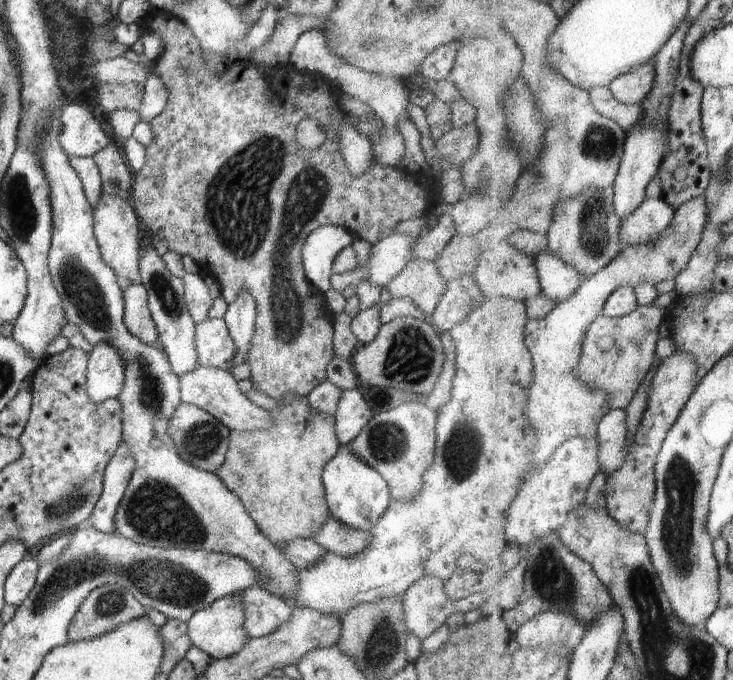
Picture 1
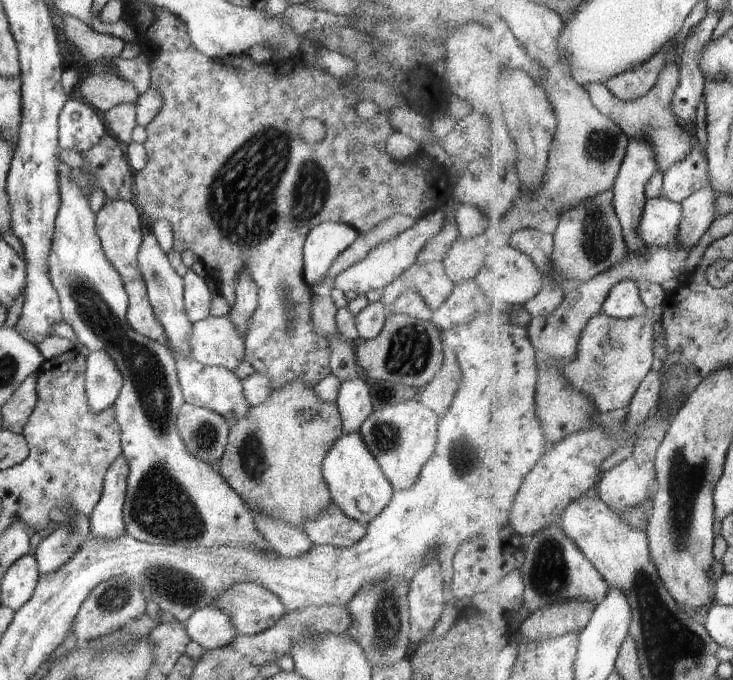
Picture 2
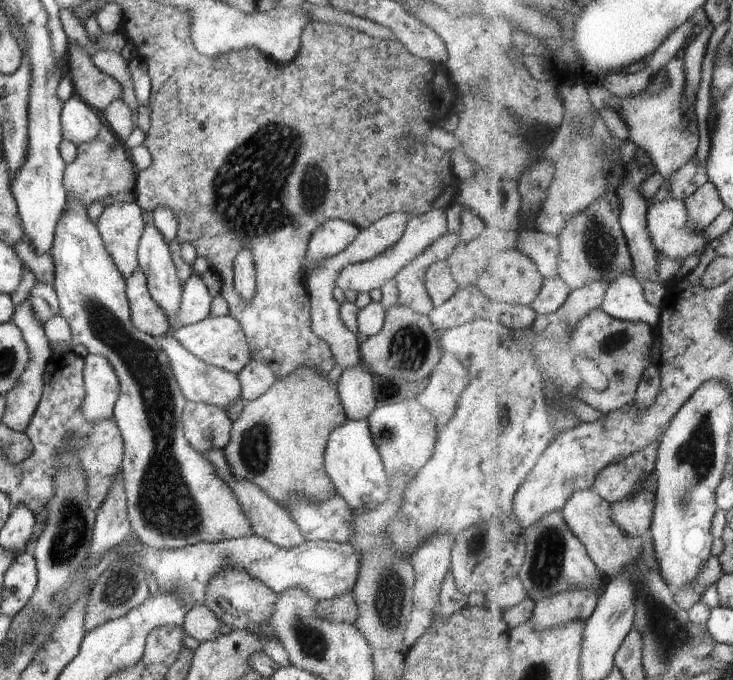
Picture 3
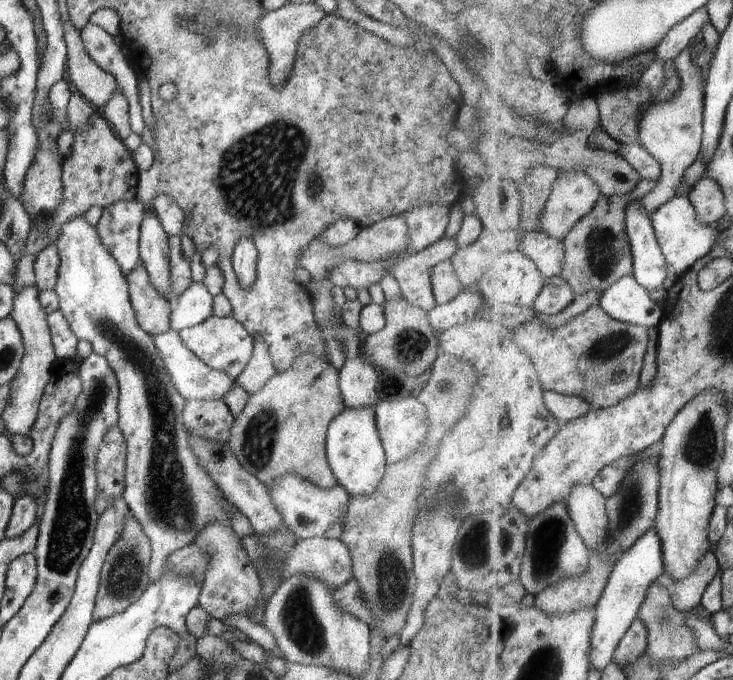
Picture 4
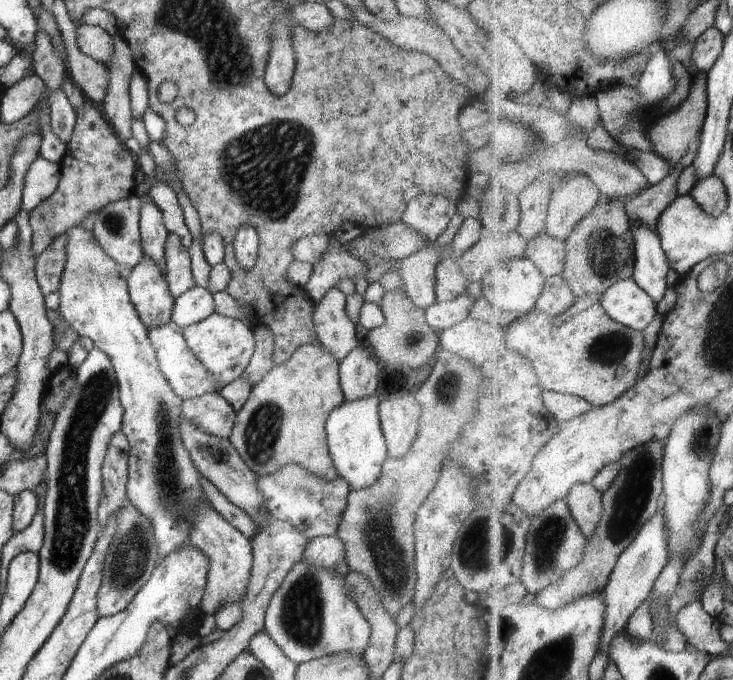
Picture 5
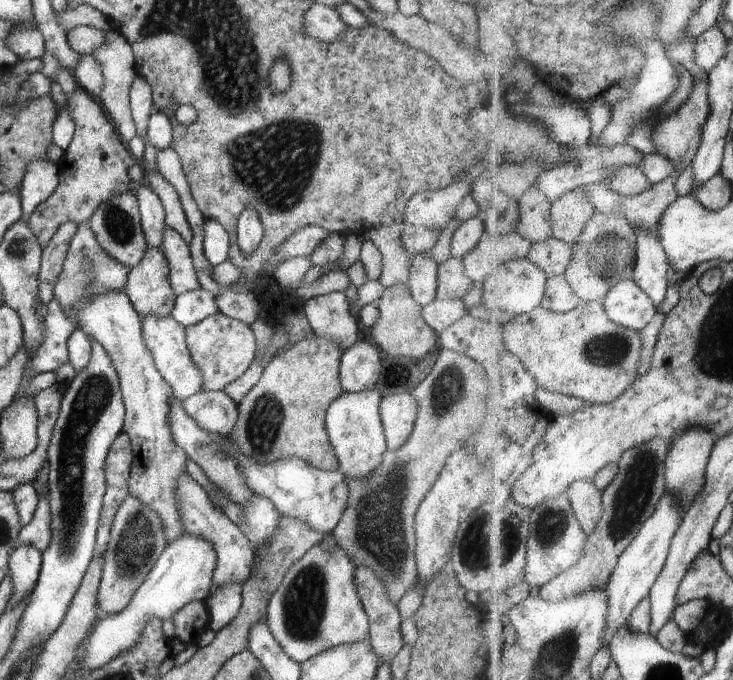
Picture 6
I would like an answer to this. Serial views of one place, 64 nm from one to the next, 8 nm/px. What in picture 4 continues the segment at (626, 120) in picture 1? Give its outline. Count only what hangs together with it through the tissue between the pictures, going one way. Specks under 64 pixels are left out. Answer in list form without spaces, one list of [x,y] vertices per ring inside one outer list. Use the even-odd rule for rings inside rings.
[[[691,45],[675,59],[682,82],[684,82],[682,84],[684,88],[678,92],[678,96],[674,100],[663,99],[662,102],[644,104],[640,108],[641,144],[649,152],[652,152],[664,166],[664,176],[658,186],[646,198],[637,200],[646,208],[646,212],[650,216],[654,216],[662,206],[666,206],[680,194],[686,172],[698,160],[700,152],[702,153],[704,149],[707,84],[705,82],[705,89],[702,88],[704,76],[702,76],[702,68],[695,63],[694,50],[696,50],[696,45]]]

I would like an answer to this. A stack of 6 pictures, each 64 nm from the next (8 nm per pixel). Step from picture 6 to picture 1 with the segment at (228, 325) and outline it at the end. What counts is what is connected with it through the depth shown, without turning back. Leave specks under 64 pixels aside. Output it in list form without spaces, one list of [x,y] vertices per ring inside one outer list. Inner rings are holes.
[[[206,319],[195,325],[195,349],[203,367],[230,370],[235,344],[224,319]]]

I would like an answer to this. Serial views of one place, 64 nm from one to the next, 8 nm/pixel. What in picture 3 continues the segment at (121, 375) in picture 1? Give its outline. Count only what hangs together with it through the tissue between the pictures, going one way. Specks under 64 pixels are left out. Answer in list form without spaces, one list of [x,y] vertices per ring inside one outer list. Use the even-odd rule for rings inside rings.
[[[89,353],[82,370],[84,382],[84,404],[80,412],[84,420],[108,420],[114,418],[114,406],[120,390],[118,376],[104,356]]]

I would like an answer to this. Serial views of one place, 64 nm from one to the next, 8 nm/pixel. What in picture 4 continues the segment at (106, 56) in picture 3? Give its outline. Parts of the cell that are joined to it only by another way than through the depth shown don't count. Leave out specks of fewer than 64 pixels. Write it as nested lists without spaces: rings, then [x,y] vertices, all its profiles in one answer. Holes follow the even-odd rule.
[[[87,23],[80,30],[80,36],[81,42],[84,44],[84,50],[88,52],[88,56],[92,58],[92,61],[96,62],[102,70],[106,70],[114,76],[117,86],[122,90],[122,94],[126,96],[130,106],[129,124],[131,132],[142,138],[146,126],[139,102],[137,69],[131,65],[129,60],[124,60],[118,42],[100,26]]]

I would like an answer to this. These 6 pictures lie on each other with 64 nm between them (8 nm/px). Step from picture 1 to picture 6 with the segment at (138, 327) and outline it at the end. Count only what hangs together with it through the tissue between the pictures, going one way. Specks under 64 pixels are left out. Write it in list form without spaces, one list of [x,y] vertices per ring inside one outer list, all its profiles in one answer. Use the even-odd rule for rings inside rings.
[[[161,249],[145,250],[142,260],[128,273],[125,291],[140,316],[162,318],[171,315],[176,296]]]

